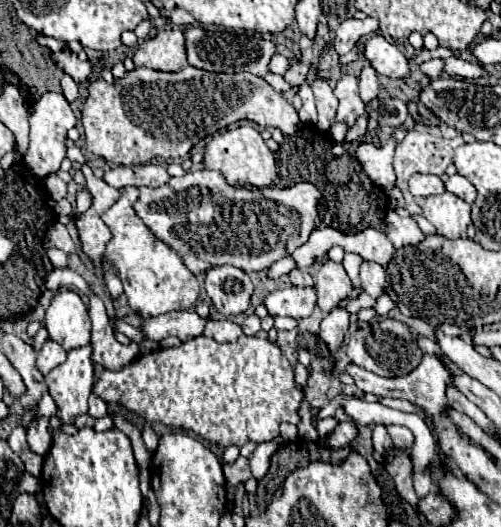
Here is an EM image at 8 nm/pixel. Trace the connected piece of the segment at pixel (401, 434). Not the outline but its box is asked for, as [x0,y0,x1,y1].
[389,426,413,454]

